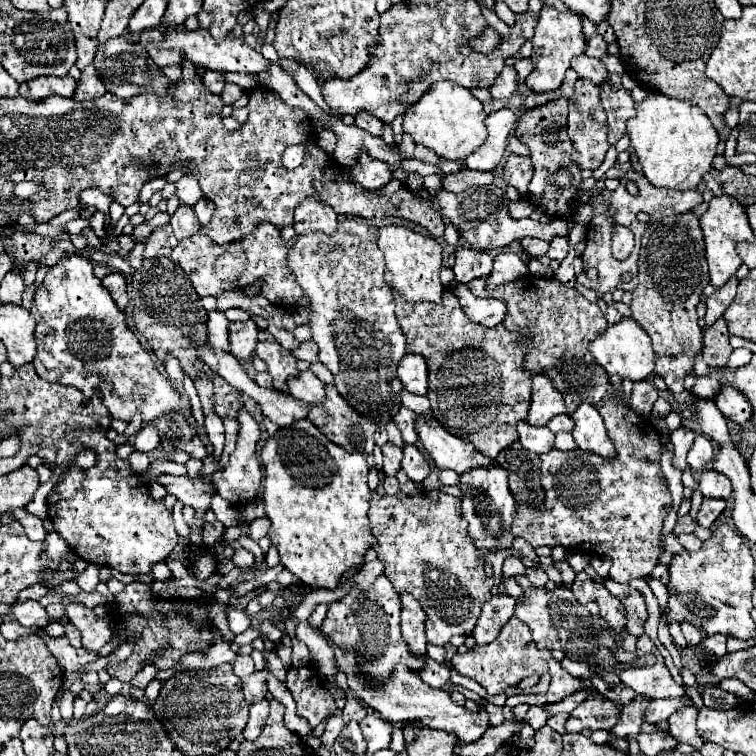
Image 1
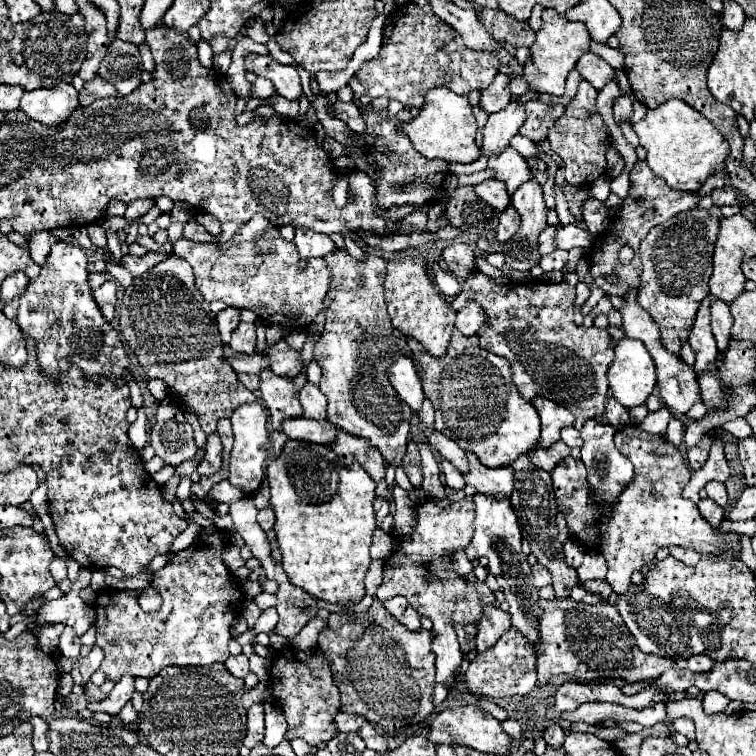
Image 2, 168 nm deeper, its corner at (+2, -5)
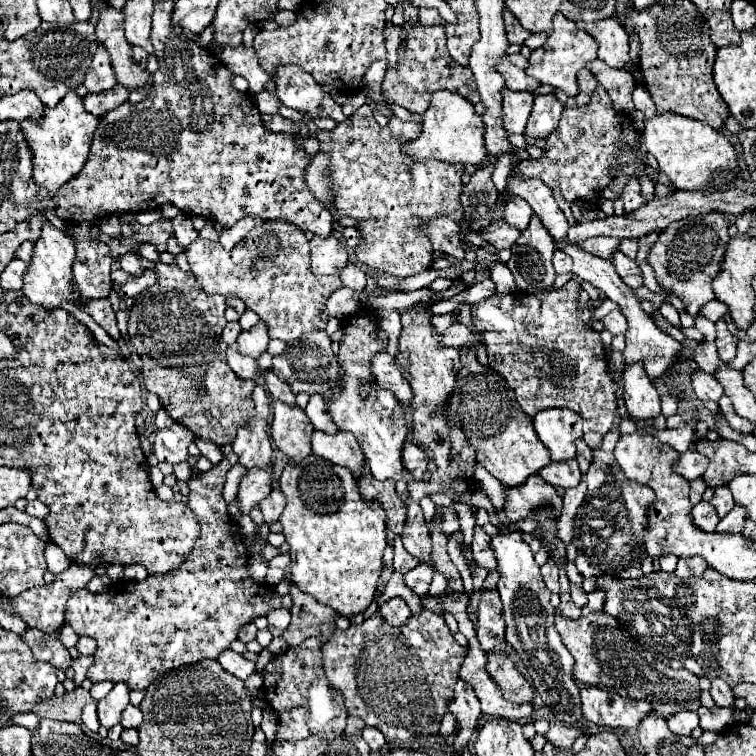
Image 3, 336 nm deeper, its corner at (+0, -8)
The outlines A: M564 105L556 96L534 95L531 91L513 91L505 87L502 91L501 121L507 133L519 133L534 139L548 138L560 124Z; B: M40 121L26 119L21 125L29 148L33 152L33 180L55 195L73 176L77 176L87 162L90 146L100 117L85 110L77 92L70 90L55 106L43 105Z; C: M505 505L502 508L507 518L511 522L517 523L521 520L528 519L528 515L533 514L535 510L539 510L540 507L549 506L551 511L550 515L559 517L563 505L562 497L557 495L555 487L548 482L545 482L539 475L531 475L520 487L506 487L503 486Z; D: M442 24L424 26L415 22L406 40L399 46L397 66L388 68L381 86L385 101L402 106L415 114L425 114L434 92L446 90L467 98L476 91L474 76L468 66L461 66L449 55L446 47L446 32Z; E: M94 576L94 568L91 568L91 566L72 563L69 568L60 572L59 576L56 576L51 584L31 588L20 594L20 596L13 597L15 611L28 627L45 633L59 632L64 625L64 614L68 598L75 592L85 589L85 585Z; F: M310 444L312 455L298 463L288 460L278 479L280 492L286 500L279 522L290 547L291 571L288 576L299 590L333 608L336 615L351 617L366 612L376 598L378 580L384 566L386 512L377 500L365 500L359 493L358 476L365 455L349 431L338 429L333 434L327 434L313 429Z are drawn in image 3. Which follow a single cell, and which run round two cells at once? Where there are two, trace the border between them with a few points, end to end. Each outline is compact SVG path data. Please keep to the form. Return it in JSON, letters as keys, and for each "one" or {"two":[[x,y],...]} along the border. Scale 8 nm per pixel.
{"A":{"two":[[534,95],[531,111],[523,130],[524,133]]},"B":"one","C":"one","D":"one","E":"one","F":{"two":[[312,455],[319,455],[333,463],[344,466],[357,479]]}}

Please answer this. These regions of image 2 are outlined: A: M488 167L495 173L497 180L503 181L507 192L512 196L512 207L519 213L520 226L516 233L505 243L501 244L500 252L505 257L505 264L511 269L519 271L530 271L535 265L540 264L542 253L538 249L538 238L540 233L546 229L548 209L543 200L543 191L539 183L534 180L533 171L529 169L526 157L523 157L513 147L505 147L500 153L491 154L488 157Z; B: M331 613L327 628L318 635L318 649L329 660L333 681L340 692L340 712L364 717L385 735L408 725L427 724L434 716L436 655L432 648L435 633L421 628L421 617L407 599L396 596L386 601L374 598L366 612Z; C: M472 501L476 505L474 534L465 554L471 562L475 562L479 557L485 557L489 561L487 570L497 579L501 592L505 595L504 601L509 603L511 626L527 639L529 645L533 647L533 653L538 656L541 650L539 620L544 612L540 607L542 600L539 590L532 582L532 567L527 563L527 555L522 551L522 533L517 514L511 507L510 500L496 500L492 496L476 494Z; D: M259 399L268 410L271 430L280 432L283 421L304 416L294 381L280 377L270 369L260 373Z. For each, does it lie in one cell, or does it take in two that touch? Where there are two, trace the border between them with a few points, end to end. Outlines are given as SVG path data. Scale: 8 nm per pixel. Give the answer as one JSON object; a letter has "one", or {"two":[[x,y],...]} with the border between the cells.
{"A":{"two":[[533,180],[527,180],[522,183],[512,193],[512,196]]},"B":{"two":[[382,601],[382,606],[405,627],[416,631],[420,629]]},"C":"one","D":"one"}

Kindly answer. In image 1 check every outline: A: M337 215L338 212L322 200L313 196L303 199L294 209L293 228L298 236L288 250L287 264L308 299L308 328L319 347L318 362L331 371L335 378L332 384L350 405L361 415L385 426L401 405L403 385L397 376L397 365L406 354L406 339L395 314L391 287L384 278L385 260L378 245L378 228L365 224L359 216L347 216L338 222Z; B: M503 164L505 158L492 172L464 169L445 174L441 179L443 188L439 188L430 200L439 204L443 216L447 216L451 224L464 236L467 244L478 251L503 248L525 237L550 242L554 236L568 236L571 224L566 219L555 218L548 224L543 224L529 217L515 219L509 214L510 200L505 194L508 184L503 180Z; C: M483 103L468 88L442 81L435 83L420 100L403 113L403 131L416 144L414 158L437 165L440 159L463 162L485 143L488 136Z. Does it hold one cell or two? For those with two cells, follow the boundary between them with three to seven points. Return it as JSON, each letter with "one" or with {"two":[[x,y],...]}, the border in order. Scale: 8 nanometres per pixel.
{"A":{"two":[[338,222],[332,234],[313,229],[298,235]]},"B":{"two":[[492,172],[493,179],[486,185],[467,187],[460,192],[442,189]]},"C":{"two":[[416,145],[428,147],[440,158]]}}

